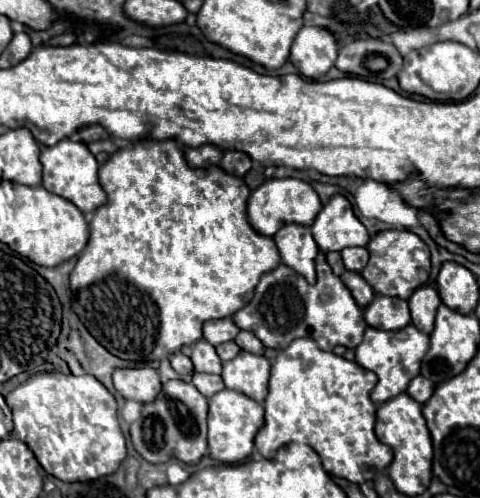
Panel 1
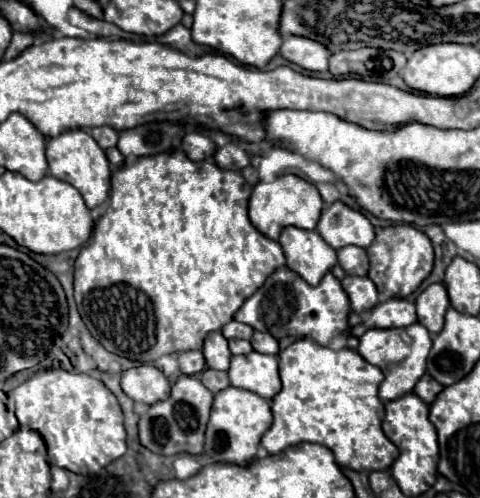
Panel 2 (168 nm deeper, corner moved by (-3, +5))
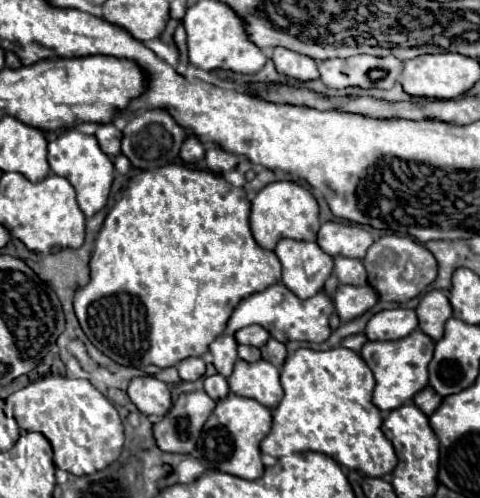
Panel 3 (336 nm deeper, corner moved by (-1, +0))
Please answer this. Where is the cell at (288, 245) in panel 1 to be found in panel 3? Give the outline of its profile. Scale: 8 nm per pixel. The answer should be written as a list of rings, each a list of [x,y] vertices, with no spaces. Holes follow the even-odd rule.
[[[281,239],[275,253],[283,265],[283,283],[301,299],[313,297],[333,271],[333,257],[315,241]]]

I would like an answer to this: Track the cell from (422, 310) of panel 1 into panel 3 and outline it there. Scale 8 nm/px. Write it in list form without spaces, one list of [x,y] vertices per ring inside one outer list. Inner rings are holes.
[[[427,291],[419,305],[417,305],[417,317],[419,317],[419,329],[439,341],[443,337],[443,325],[451,317],[451,305],[443,291]]]

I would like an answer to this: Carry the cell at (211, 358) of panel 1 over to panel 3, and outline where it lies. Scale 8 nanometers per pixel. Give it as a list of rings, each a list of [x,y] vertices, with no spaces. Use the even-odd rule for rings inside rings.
[[[229,333],[219,335],[209,345],[209,353],[213,357],[213,365],[215,365],[217,373],[223,377],[229,377],[233,371],[233,363],[237,359],[237,343],[235,343],[233,335],[229,335]]]

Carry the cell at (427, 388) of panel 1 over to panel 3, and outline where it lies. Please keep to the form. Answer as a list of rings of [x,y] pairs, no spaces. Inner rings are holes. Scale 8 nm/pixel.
[[[425,387],[425,389],[421,389],[421,393],[417,393],[417,397],[413,397],[413,403],[427,415],[427,417],[431,417],[433,415],[433,411],[439,407],[439,403],[441,403],[441,395],[437,395],[437,393],[433,393],[433,387]]]

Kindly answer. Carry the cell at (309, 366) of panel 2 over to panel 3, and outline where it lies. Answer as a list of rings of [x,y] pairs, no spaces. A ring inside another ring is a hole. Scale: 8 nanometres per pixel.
[[[345,347],[329,351],[297,349],[281,367],[281,385],[285,397],[273,409],[273,427],[261,441],[261,453],[285,457],[289,453],[319,451],[367,477],[383,477],[395,469],[393,445],[383,435],[381,411],[371,401],[375,377],[355,351]]]

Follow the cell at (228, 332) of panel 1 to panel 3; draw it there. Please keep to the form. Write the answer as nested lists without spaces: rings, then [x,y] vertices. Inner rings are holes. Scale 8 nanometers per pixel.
[[[249,325],[249,327],[239,329],[233,337],[235,337],[237,343],[253,345],[253,347],[261,347],[261,345],[269,339],[269,333],[267,333],[263,327],[259,327],[259,325]]]

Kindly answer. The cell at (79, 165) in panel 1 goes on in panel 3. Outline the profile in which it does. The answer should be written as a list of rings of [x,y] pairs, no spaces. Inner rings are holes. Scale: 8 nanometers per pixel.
[[[69,129],[61,133],[55,141],[49,143],[49,167],[55,175],[65,177],[73,189],[77,191],[77,203],[85,217],[93,217],[107,205],[107,197],[113,183],[113,163],[111,159],[99,149],[99,143],[93,135],[85,135],[77,129]]]

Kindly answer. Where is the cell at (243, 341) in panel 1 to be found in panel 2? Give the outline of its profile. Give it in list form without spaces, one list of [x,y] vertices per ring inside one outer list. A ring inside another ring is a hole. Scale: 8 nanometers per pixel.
[[[255,332],[251,338],[251,346],[261,354],[279,354],[279,342],[267,332]]]

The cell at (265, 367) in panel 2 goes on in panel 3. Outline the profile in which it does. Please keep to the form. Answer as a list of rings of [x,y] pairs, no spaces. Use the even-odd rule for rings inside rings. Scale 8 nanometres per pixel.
[[[237,359],[233,373],[229,375],[229,387],[235,395],[255,399],[269,409],[277,407],[277,403],[283,397],[279,369],[265,359],[255,363]]]

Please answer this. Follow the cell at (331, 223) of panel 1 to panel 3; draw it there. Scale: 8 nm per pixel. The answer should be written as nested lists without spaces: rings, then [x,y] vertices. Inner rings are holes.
[[[327,221],[317,235],[319,247],[331,257],[357,257],[363,259],[373,239],[368,229],[360,224],[343,225],[340,221]]]

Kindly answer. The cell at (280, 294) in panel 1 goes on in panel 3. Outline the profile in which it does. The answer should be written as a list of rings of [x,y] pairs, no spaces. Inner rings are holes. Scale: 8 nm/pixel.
[[[275,283],[261,293],[253,293],[249,297],[245,297],[237,305],[237,309],[233,311],[233,315],[227,323],[227,333],[233,335],[241,327],[261,325],[265,331],[269,331],[269,335],[273,339],[277,339],[281,343],[287,343],[287,341],[293,341],[293,339],[323,343],[331,335],[331,327],[329,327],[331,313],[333,313],[333,303],[331,303],[331,297],[325,297],[325,289],[321,289],[311,299],[299,299],[283,283]]]

